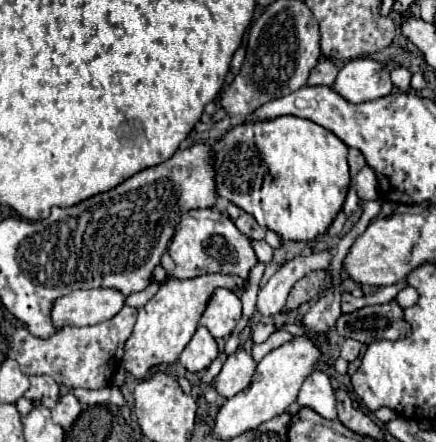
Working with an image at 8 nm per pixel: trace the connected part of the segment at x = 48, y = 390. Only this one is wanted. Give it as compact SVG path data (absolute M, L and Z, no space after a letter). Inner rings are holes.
M31 376L29 382L31 382L31 386L25 392L25 398L35 400L35 398L41 398L41 396L49 396L49 398L57 400L59 386L57 386L55 380L51 380L51 376Z

